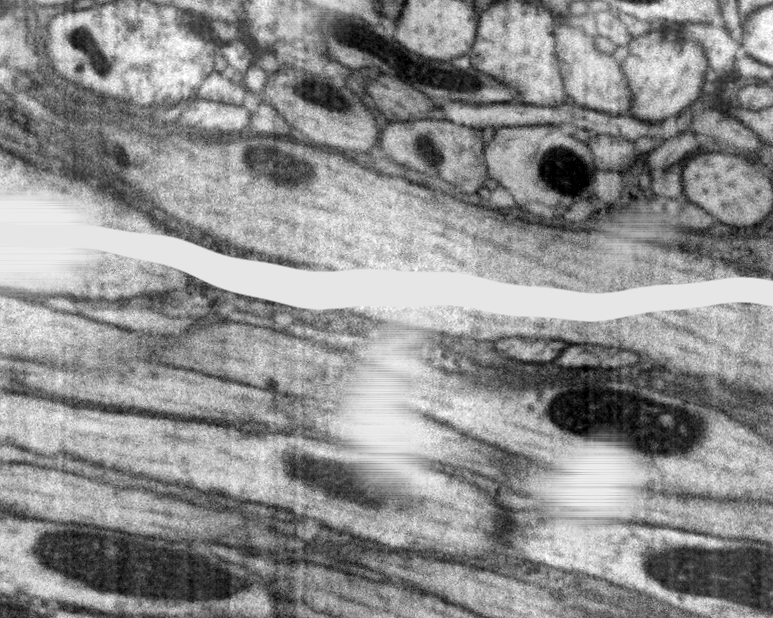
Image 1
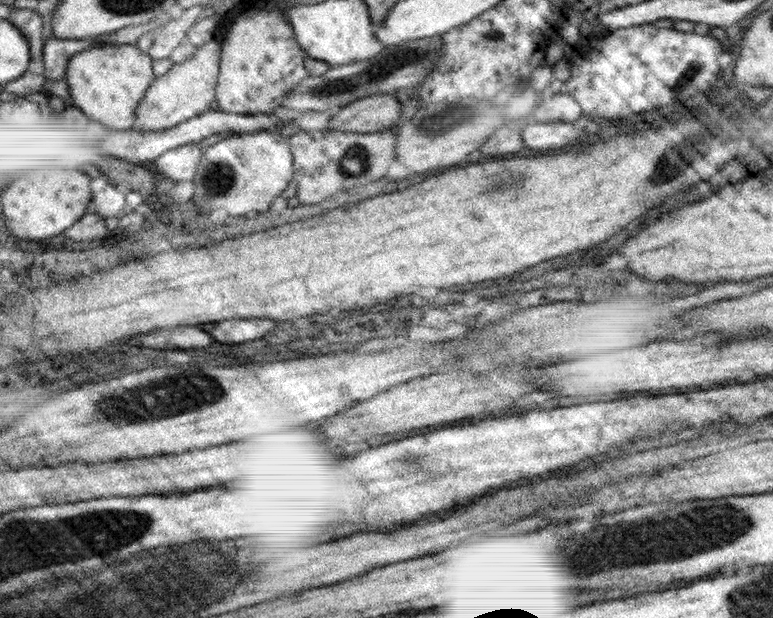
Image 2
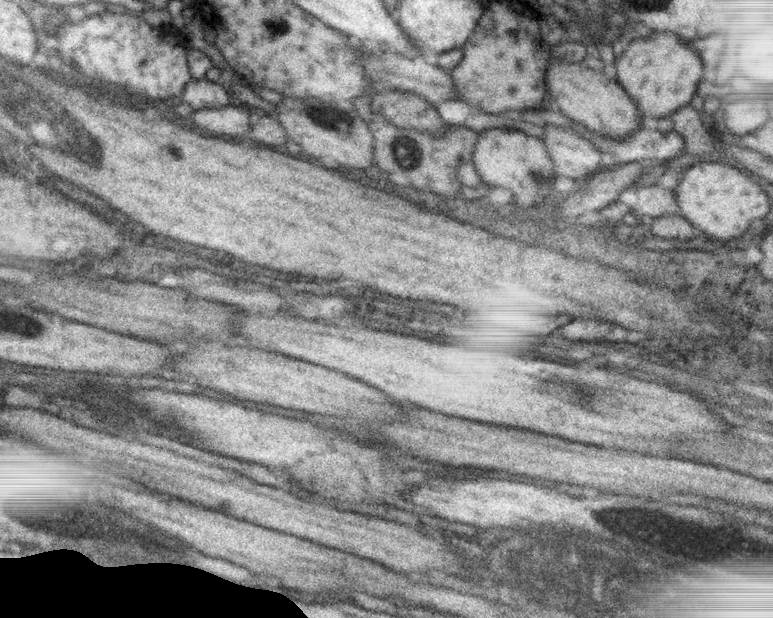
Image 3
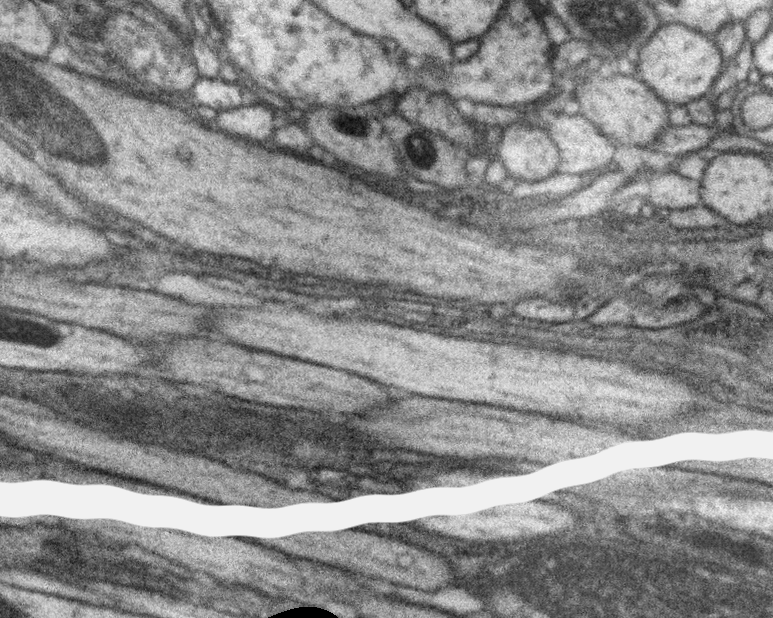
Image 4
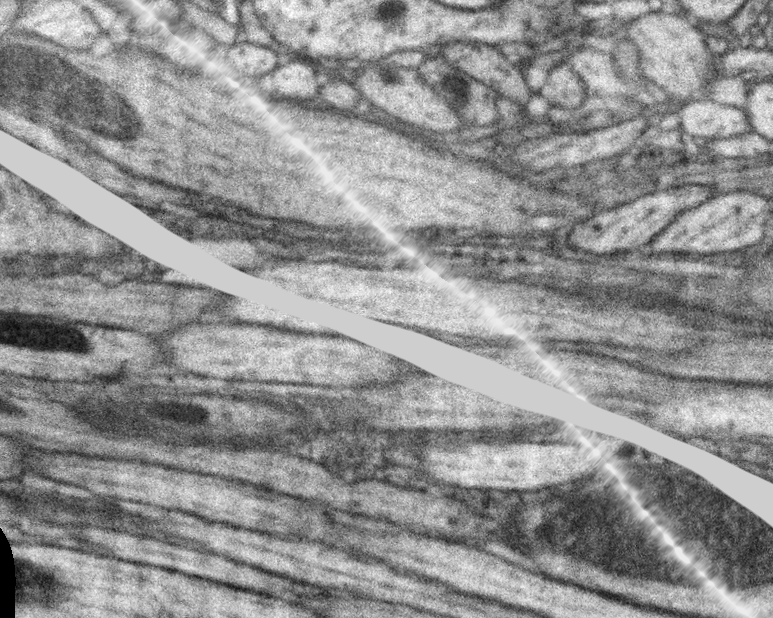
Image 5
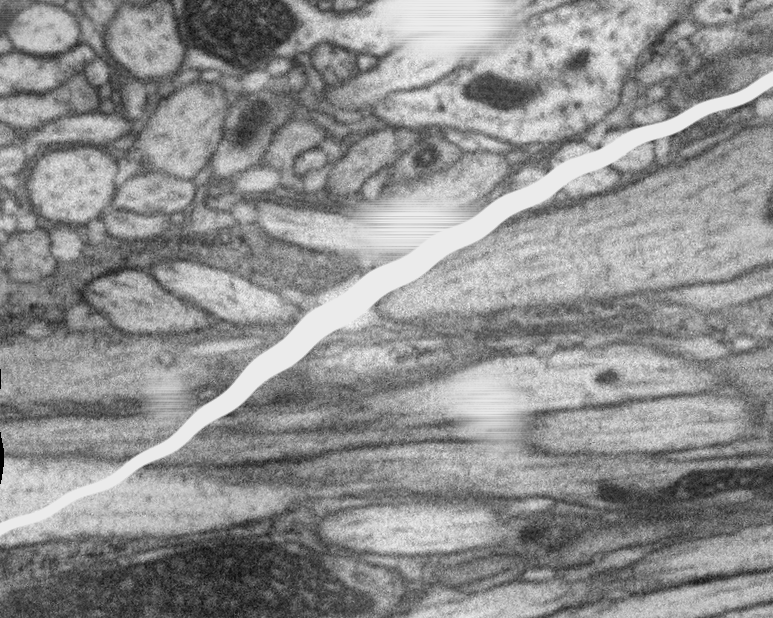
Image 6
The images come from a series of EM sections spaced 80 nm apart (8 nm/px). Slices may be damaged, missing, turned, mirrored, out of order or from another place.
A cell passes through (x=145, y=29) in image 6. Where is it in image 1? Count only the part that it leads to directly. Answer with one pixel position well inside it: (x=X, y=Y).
(x=664, y=74)

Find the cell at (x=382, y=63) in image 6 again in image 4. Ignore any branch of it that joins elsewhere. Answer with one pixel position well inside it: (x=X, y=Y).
(x=373, y=11)

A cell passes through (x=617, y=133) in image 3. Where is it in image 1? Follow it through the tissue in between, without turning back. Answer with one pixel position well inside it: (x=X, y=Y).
(x=593, y=81)

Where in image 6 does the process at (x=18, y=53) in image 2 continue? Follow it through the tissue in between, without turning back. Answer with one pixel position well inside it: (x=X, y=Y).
(x=45, y=29)

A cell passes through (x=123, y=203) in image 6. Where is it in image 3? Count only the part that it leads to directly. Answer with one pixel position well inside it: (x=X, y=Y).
(x=652, y=202)

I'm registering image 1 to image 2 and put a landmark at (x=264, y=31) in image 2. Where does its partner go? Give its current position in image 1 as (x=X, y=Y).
(x=513, y=27)

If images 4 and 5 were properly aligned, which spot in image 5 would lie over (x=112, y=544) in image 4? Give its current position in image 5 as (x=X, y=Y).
(x=172, y=511)

